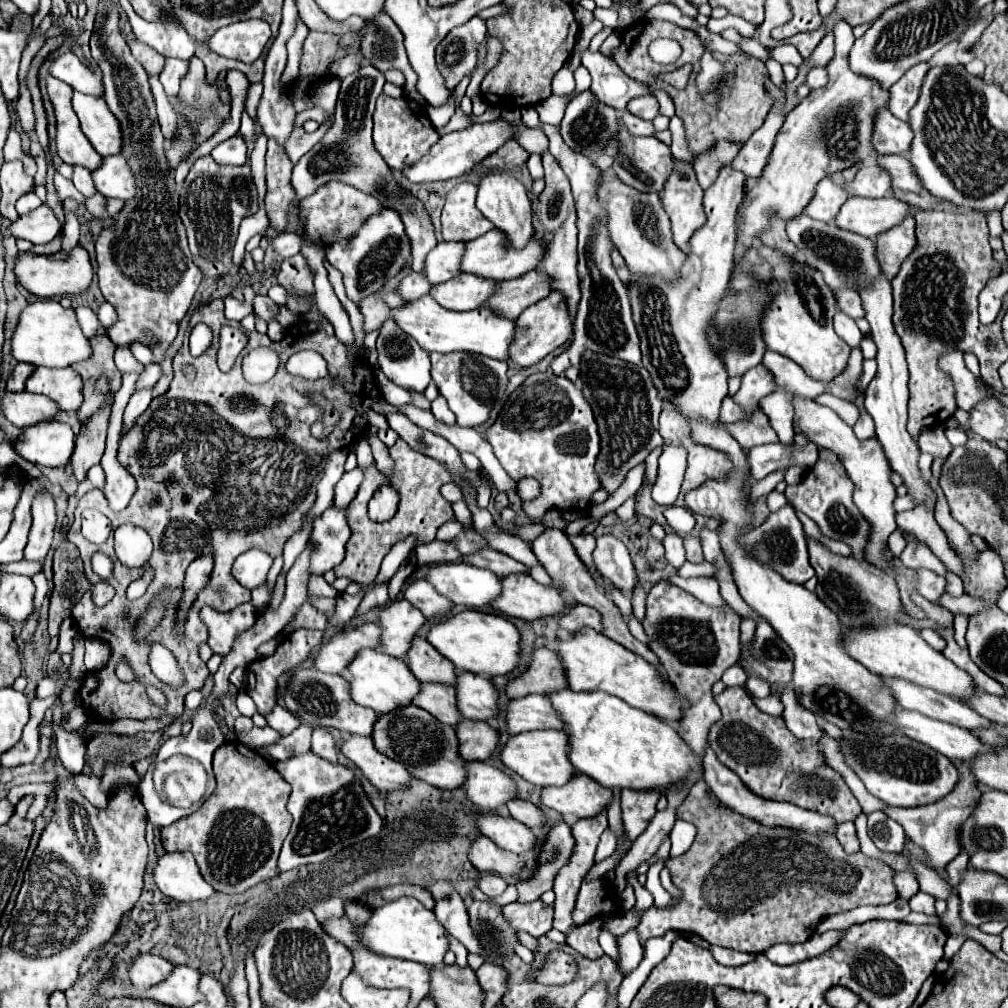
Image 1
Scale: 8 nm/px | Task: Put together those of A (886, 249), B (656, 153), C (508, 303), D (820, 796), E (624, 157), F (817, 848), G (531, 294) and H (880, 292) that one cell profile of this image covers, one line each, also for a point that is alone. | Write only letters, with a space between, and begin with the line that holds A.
A
B E
C G
D
F
H

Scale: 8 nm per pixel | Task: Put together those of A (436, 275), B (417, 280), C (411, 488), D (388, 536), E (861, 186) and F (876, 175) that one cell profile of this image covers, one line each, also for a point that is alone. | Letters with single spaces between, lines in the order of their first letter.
A
B
C D
E F

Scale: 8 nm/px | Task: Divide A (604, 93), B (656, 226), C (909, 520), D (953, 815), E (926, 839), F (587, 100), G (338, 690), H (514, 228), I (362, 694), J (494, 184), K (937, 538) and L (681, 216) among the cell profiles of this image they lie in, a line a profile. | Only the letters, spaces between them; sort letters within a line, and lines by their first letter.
A
B
C K
D E
F
G
H J
I
L

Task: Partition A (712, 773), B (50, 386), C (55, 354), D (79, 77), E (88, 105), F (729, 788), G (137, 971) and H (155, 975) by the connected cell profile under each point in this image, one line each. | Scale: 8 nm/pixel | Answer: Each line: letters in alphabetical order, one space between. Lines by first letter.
A F
B
C
D
E
G H

